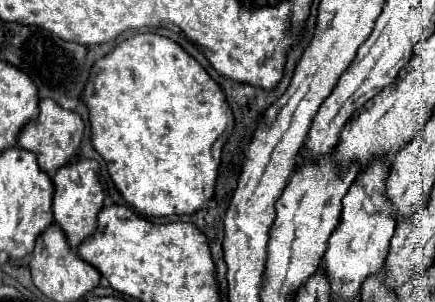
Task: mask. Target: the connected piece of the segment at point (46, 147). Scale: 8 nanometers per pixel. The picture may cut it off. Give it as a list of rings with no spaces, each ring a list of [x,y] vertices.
[[[44,98],[44,100],[40,100],[40,116],[38,116],[38,120],[26,124],[26,128],[20,132],[18,144],[20,144],[20,148],[34,152],[38,156],[40,168],[46,170],[50,176],[54,176],[62,166],[66,166],[70,162],[70,158],[78,156],[82,136],[84,136],[84,120],[82,120],[82,116],[78,112],[64,110],[62,106],[58,106],[50,98]]]

